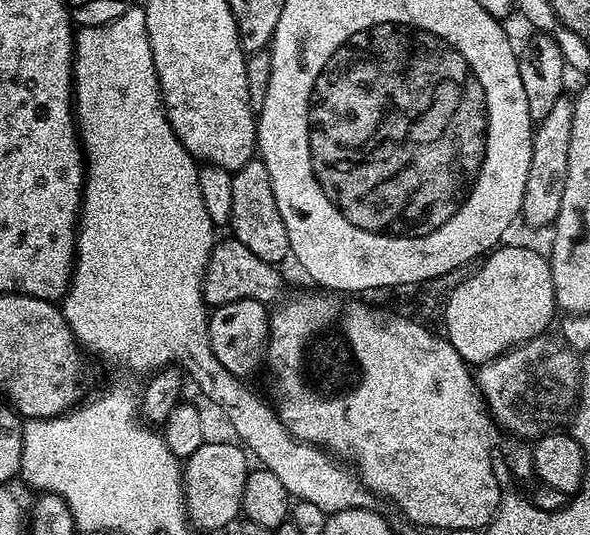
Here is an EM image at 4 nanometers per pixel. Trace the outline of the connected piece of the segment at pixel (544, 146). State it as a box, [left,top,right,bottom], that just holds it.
[521,95,573,229]

